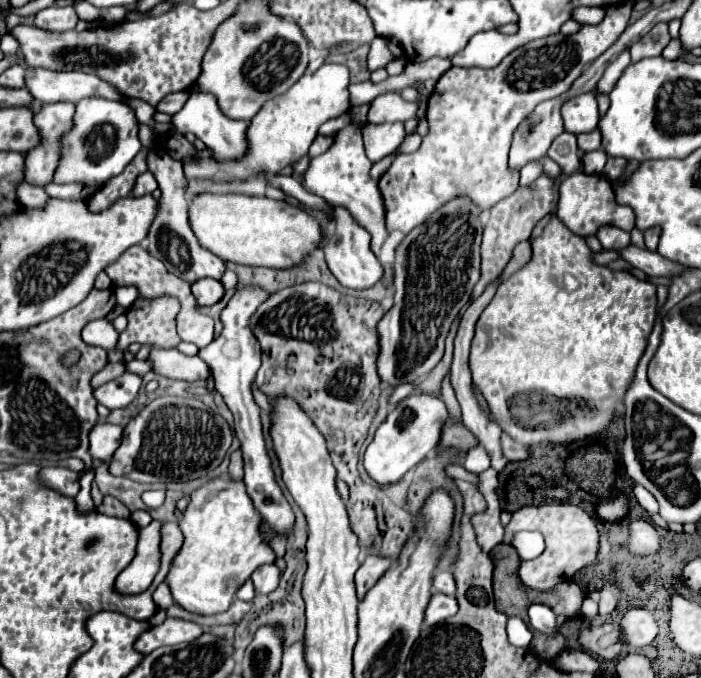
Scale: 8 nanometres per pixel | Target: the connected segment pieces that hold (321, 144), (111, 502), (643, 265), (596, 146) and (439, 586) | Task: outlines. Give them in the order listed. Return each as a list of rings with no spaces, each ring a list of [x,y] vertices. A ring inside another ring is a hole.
[[[318,134],[316,140],[312,142],[308,154],[310,154],[312,158],[314,158],[314,156],[320,156],[320,154],[324,154],[324,152],[332,146],[332,142],[334,142],[334,136],[322,136],[322,134]]]
[[[112,496],[104,498],[104,502],[98,506],[98,512],[106,516],[116,516],[116,518],[130,518],[130,510]]]
[[[634,244],[618,250],[618,254],[620,254],[620,258],[626,260],[630,266],[642,270],[644,274],[648,274],[648,276],[652,276],[652,278],[656,278],[656,276],[674,276],[674,274],[680,274],[680,272],[684,270],[684,266],[662,258],[662,256],[656,254],[656,252],[640,250],[640,248],[636,248]]]
[[[600,128],[588,132],[588,134],[580,134],[578,136],[578,148],[580,152],[592,152],[592,150],[600,150],[602,138],[600,138]]]
[[[436,572],[436,576],[432,578],[432,586],[438,592],[448,594],[448,596],[454,596],[454,592],[456,592],[456,582],[454,582],[454,576],[450,572]]]

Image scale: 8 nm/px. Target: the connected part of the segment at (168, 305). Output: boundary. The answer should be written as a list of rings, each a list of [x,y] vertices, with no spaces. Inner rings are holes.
[[[138,298],[126,311],[128,328],[119,334],[116,348],[126,352],[132,342],[154,344],[160,348],[174,348],[180,342],[176,334],[176,316],[180,302],[176,298]]]

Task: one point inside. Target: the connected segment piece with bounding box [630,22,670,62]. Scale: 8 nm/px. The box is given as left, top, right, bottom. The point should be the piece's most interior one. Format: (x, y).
(652, 44)

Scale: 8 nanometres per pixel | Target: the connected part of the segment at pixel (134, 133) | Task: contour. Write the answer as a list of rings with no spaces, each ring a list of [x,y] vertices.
[[[84,98],[76,104],[74,128],[64,136],[64,156],[54,174],[56,184],[84,182],[86,186],[100,186],[118,176],[132,158],[140,152],[138,120],[134,110],[126,102],[114,102],[104,98]]]

